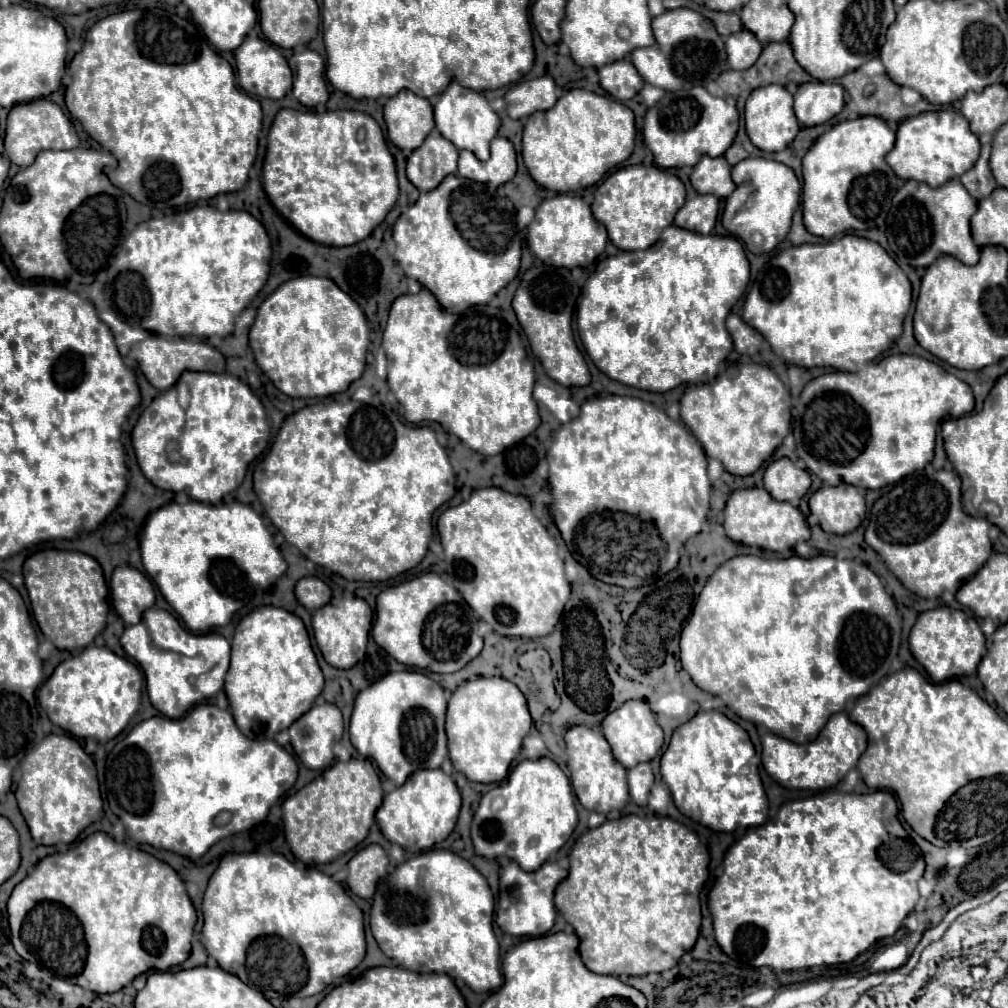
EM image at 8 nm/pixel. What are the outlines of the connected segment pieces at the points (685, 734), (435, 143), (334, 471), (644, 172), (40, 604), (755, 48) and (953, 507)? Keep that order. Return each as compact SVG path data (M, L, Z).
M701 710L673 732L669 748L660 758L660 774L679 812L711 830L733 832L735 828L759 826L767 818L767 796L759 778L759 764L753 742L739 724L717 710Z
M433 130L425 142L407 158L407 178L421 192L429 192L439 186L439 182L457 172L459 150Z
M361 402L307 406L285 418L267 456L253 470L253 488L285 540L315 564L347 578L379 582L415 568L433 534L433 512L455 494L455 472L427 426L407 426Z
M623 166L609 174L595 190L591 204L593 216L607 228L609 240L621 250L645 250L653 246L659 234L673 224L677 210L685 204L683 182L657 166Z
M41 550L29 556L23 564L25 586L31 598L33 616L45 634L59 650L85 648L105 628L109 612L109 592L99 562L81 552Z
M741 30L741 32L731 34L725 42L725 48L727 48L729 66L733 70L751 68L763 50L761 42L757 42L757 38L753 38L753 34L749 34L749 30Z
M935 470L931 474L917 472L897 482L887 494L875 500L871 508L865 542L881 556L887 568L901 580L901 584L923 598L937 598L943 592L957 592L989 558L989 522L985 518L971 518L961 508L961 480L953 470Z

